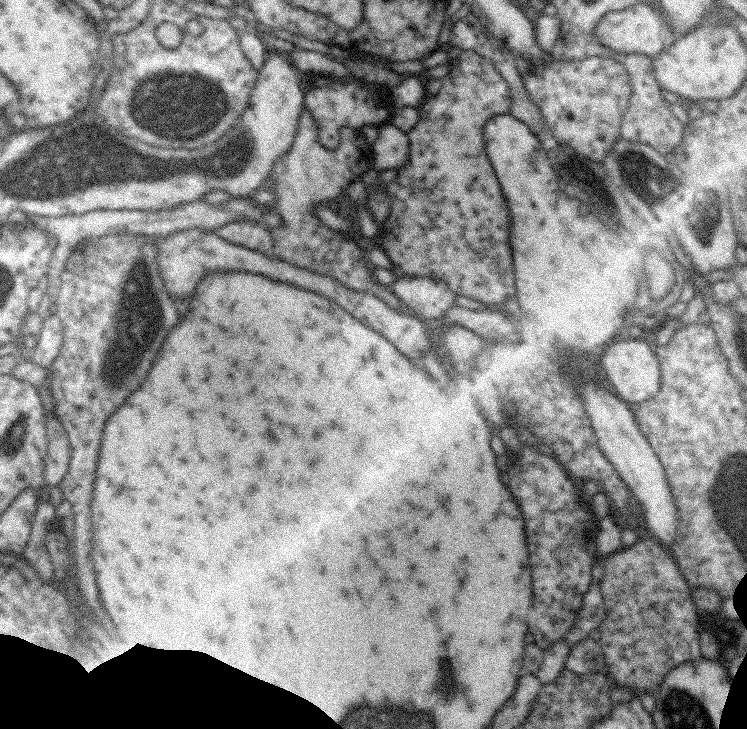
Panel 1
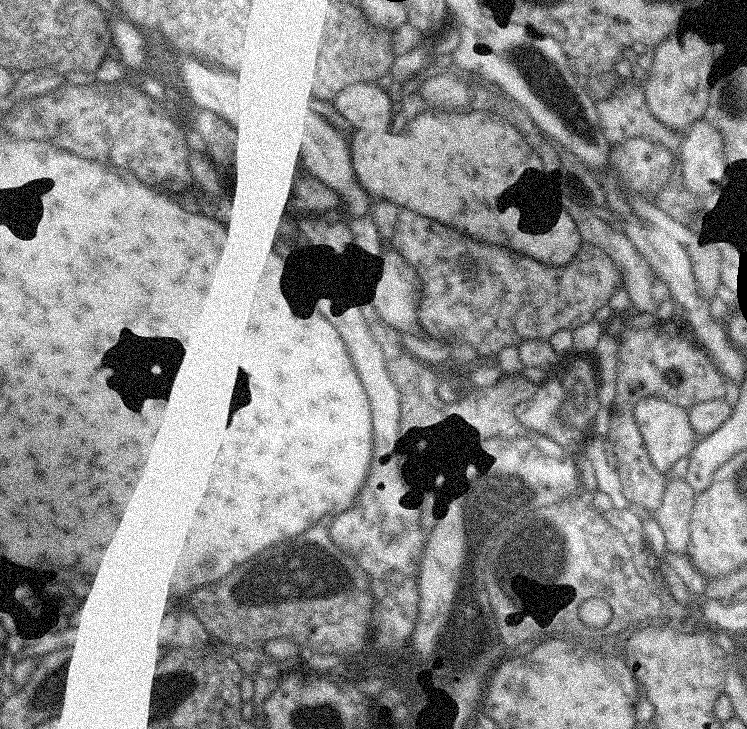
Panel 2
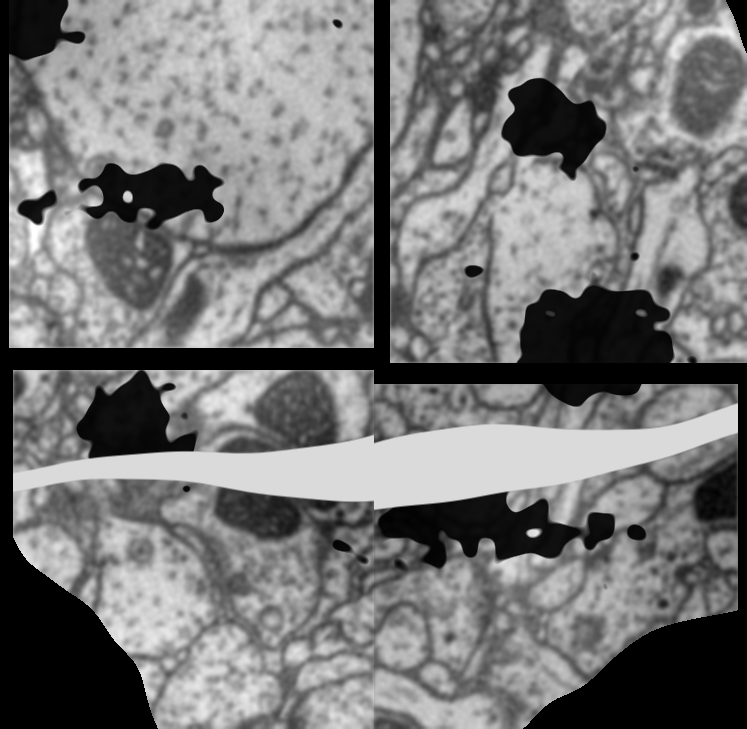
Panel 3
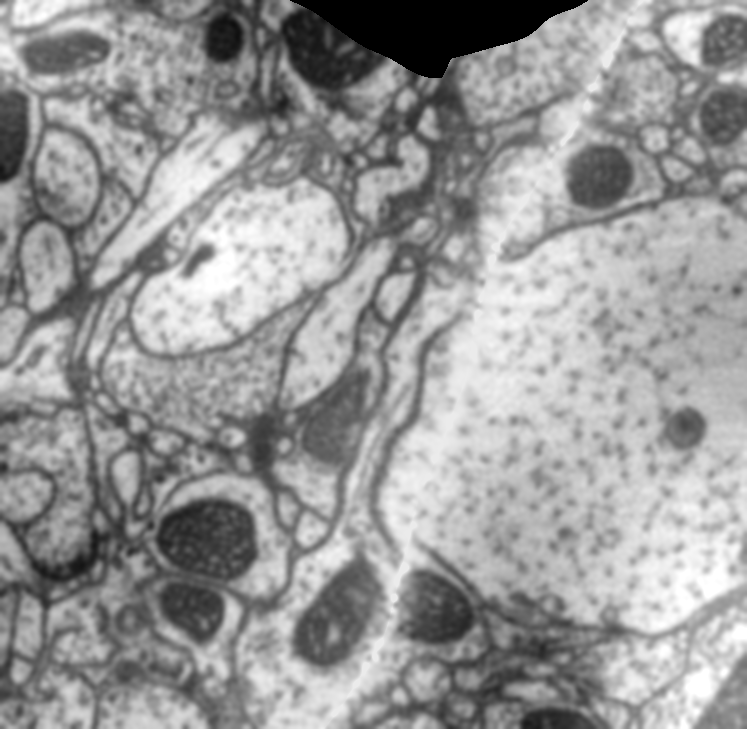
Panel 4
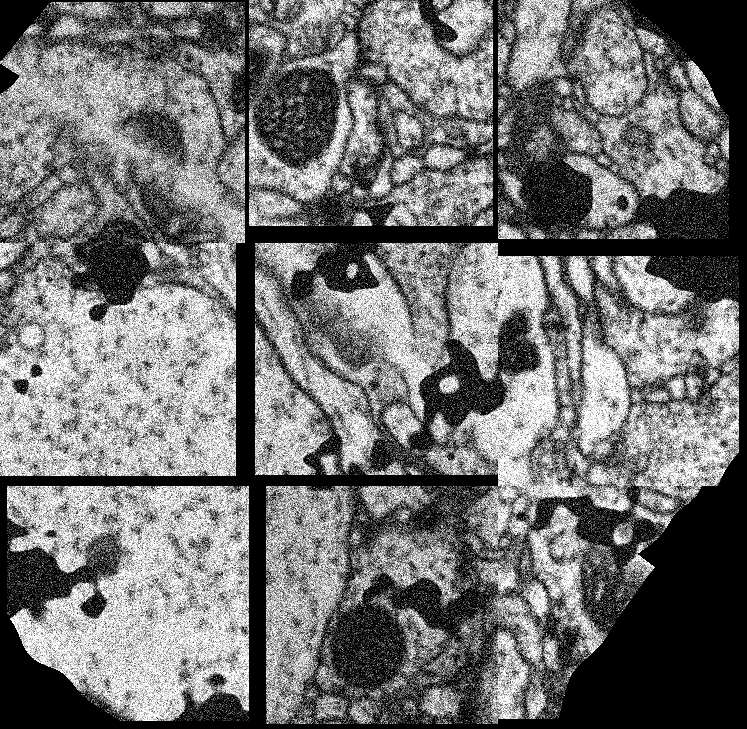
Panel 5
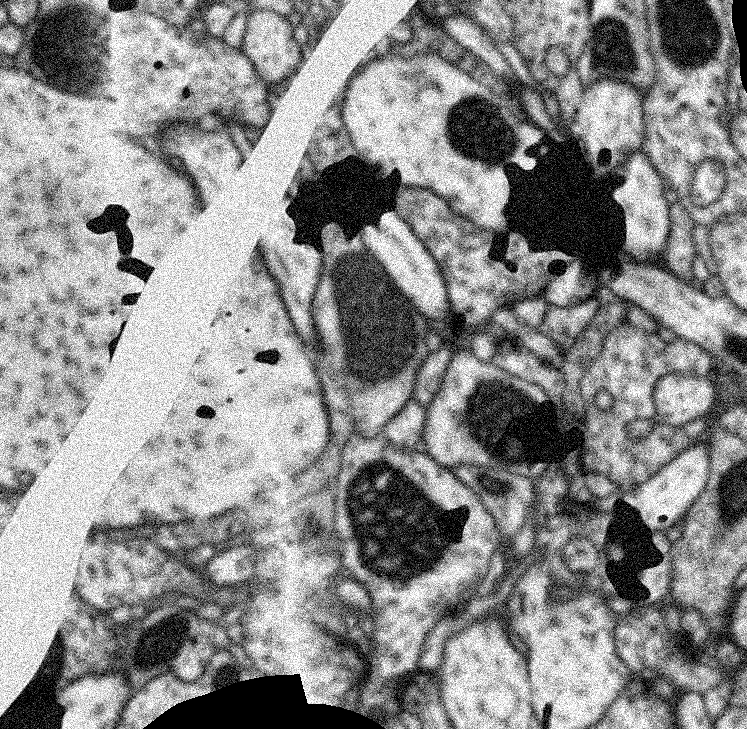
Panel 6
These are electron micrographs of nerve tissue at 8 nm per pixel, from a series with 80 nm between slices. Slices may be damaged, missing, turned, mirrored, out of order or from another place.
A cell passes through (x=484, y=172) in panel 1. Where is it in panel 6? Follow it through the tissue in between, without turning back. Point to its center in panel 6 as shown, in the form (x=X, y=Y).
(x=484, y=270)

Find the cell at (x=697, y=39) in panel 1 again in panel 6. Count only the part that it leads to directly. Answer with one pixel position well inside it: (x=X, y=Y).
(x=608, y=118)

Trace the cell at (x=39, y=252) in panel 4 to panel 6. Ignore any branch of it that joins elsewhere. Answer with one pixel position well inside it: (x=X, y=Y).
(x=631, y=202)

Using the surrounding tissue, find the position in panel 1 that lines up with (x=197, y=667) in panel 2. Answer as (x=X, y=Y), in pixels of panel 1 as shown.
(x=25, y=426)

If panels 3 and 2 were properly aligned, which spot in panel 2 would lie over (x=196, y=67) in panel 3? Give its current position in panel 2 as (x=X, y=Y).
(x=113, y=420)

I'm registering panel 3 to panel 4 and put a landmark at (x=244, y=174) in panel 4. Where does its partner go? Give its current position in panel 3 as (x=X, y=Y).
(x=624, y=236)

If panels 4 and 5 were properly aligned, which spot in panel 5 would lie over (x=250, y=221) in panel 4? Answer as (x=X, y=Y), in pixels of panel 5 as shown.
(x=525, y=404)

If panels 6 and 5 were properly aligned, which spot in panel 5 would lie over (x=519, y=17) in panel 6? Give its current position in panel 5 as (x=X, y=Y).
(x=627, y=380)

